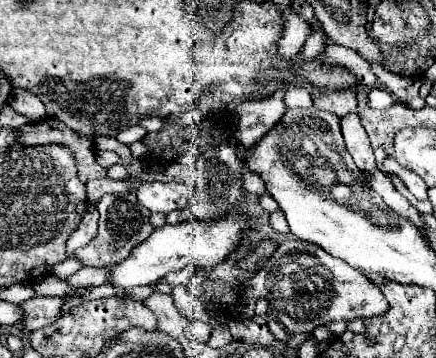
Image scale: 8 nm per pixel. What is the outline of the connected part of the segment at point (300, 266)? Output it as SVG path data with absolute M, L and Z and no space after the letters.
M298 238L284 240L264 268L244 282L242 294L246 302L264 298L268 302L268 314L280 320L290 334L312 334L312 326L324 326L330 320L372 318L388 310L388 302L378 286L364 278L362 272L326 254L320 246L298 242Z

